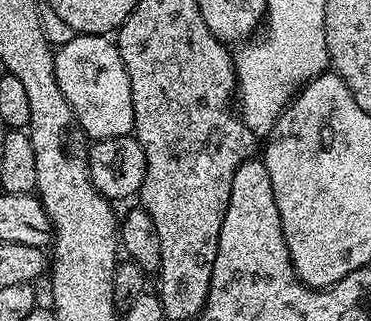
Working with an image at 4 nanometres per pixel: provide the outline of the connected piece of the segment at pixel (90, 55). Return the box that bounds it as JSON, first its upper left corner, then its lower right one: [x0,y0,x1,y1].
[53,34,133,140]

